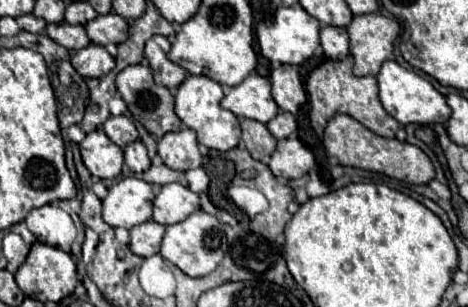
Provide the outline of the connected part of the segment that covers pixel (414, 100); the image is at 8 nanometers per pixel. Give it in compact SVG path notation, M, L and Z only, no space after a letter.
M385 61L379 75L379 97L389 115L393 115L401 125L407 123L419 123L419 125L431 125L431 123L447 123L451 117L451 107L447 105L445 97L421 75L415 71L409 71L401 67L395 61Z

